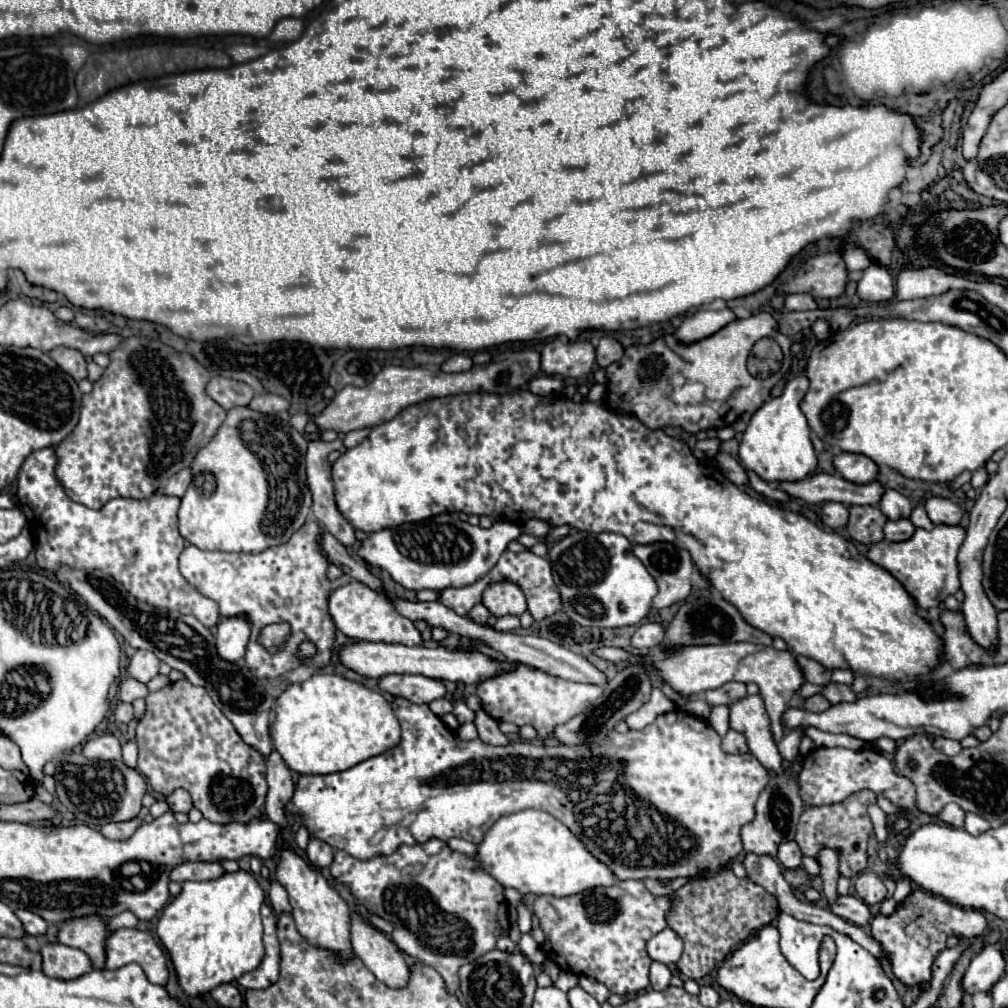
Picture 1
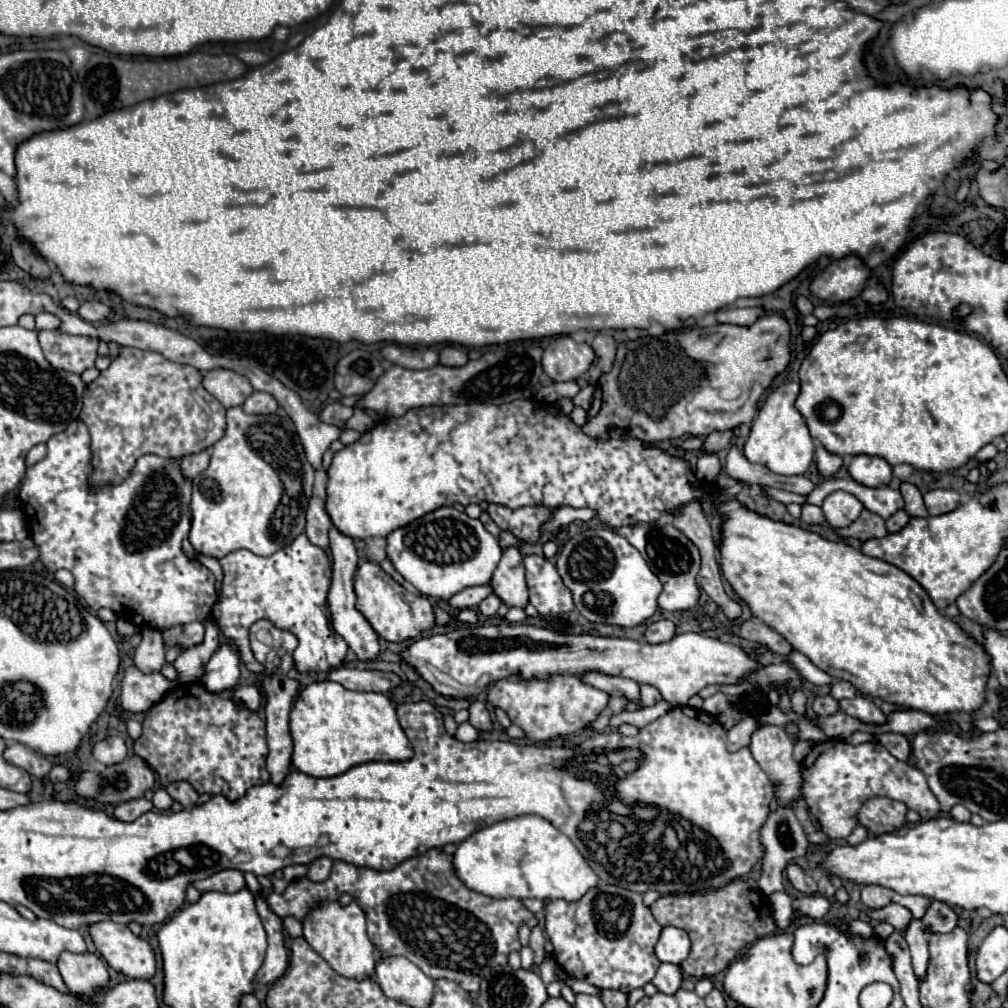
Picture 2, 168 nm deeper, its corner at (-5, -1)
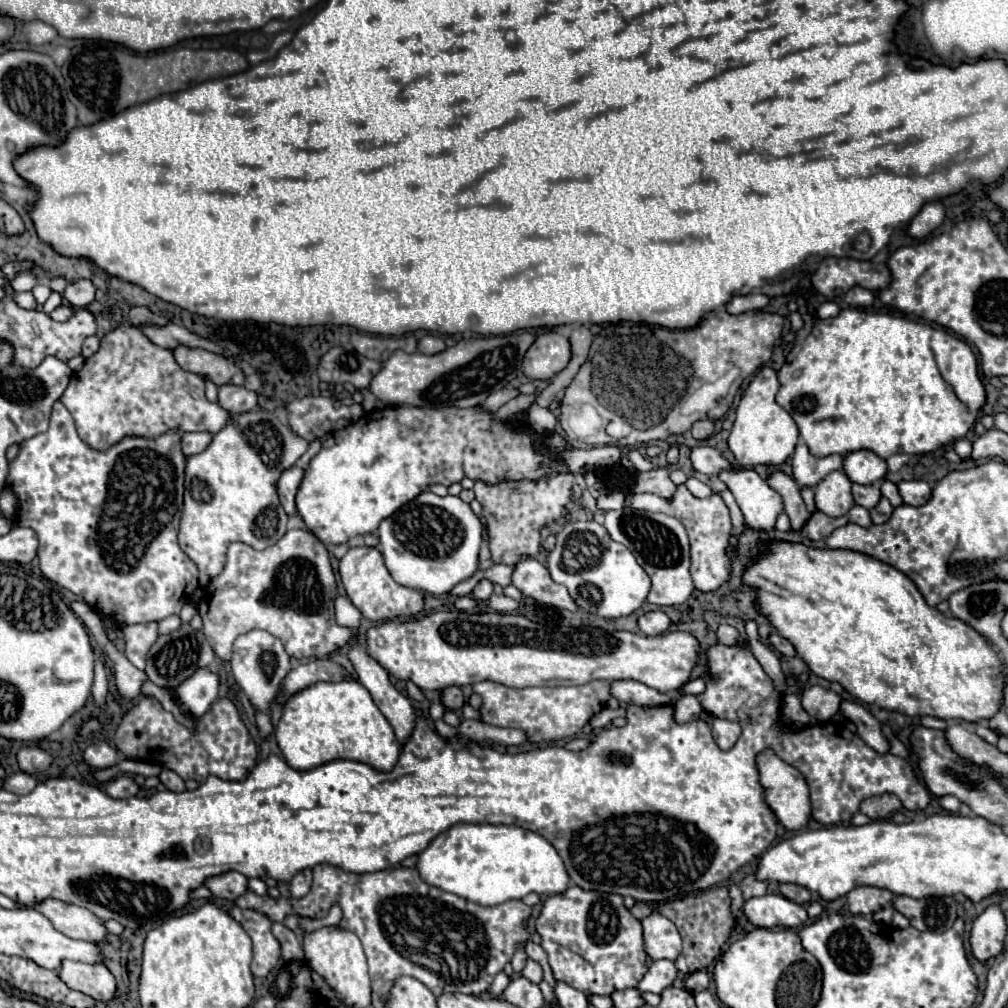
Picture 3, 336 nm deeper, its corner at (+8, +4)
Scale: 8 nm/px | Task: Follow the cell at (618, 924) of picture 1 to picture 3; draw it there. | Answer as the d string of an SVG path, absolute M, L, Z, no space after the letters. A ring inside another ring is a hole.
M569 886L565 892L549 896L545 900L535 928L543 938L541 946L549 956L553 976L581 990L585 996L611 996L615 990L635 988L641 982L641 976L645 976L645 972L649 970L649 964L653 962L643 948L641 922L623 906L623 898L617 894L587 892L579 886Z

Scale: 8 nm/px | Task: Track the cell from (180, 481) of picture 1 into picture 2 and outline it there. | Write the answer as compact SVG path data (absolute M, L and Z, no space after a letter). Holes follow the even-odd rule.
M206 451L202 453L196 453L196 455L190 455L190 457L184 457L180 461L180 469L182 469L182 475L188 477L188 479L194 479L198 473L202 473L206 469L210 461L210 455Z

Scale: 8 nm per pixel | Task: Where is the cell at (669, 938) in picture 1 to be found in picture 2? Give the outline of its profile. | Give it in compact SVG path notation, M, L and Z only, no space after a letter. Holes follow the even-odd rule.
M664 927L656 943L656 957L664 963L680 965L690 953L688 933L678 927Z

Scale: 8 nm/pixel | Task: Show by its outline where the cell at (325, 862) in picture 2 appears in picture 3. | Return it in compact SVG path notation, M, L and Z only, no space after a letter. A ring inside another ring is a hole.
M303 870L299 872L291 882L289 882L289 892L293 898L301 898L305 894L309 894L311 888L311 870Z

